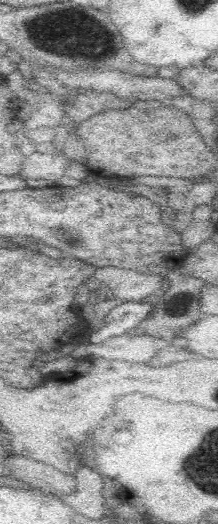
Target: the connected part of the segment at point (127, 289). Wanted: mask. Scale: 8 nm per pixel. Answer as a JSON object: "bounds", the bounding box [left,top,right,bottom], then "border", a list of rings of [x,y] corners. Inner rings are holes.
{"bounds":[97,268,164,302],"border":[[[97,268],[98,281],[107,283],[112,298],[124,299],[125,302],[139,302],[163,287],[164,278],[159,274],[143,274],[137,270],[121,268]]]}

